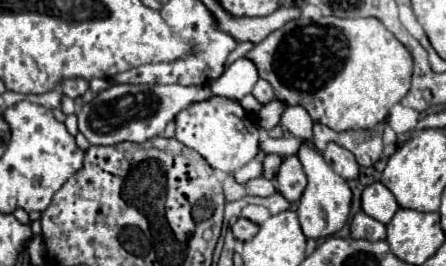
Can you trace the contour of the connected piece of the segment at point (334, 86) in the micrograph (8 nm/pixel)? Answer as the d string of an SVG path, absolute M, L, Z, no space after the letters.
M297 18L269 34L247 54L247 58L257 64L259 76L273 86L277 100L289 106L305 106L315 122L325 124L337 132L373 128L375 124L385 120L391 106L409 92L411 72L414 69L411 52L377 18Z

